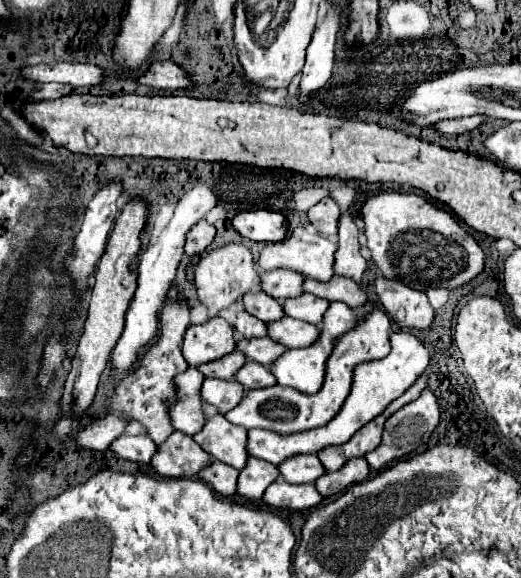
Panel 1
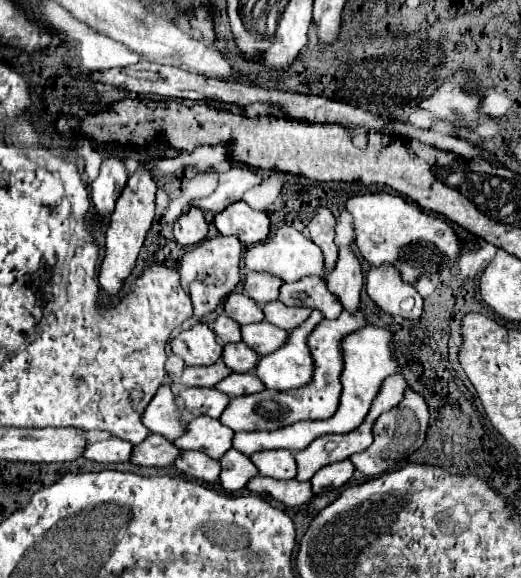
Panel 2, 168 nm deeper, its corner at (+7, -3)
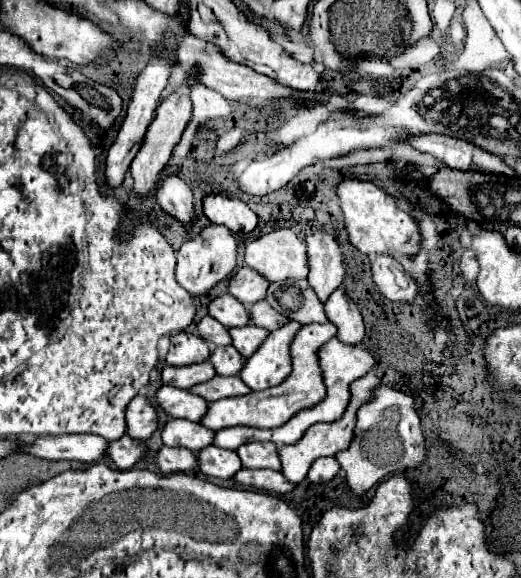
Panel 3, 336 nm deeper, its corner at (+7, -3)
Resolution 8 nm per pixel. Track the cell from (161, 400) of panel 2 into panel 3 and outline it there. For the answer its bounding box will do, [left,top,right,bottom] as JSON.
[126,395,158,439]

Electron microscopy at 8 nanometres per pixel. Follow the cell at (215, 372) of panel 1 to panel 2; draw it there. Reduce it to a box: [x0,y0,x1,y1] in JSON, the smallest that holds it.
[172,361,232,387]

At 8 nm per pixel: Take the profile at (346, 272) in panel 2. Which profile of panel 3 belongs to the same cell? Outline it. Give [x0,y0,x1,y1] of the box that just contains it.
[324,285,364,343]

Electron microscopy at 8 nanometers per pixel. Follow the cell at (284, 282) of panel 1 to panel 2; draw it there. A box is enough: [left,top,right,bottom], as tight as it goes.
[244,273,280,303]

